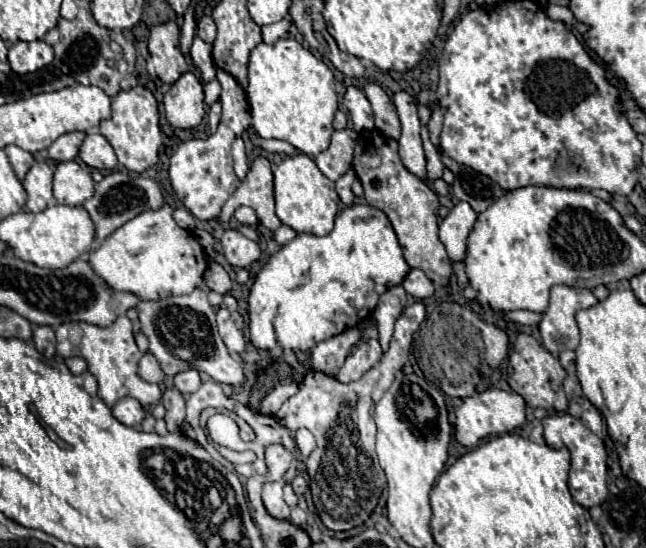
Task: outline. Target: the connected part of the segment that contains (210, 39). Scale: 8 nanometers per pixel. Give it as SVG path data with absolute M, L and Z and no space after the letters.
M205 14L201 18L201 22L197 24L197 36L207 42L207 44L213 44L215 42L215 36L217 36L217 26L213 22L213 18L209 14Z

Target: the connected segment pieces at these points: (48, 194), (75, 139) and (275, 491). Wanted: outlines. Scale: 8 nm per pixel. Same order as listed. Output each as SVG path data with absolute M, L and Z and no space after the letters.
M35 162L23 180L23 188L27 192L27 210L41 212L53 204L53 168L47 162Z
M69 132L69 134L63 134L59 136L49 148L49 158L55 160L55 162L67 162L67 160L75 160L77 158L77 152L79 152L79 146L85 138L85 132Z
M291 466L287 470L287 474L281 478L281 482L267 482L263 486L263 502L265 508L271 516L275 518L283 518L289 520L289 506L283 502L283 486L295 476L295 466Z

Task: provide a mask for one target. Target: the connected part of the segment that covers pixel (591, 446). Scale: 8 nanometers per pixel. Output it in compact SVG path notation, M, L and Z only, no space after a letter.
M555 414L543 418L545 428L545 440L551 448L559 450L563 446L571 452L571 470L569 470L569 490L573 500L583 508L593 508L605 502L609 490L607 490L607 454L603 440L593 434L579 418L573 418L569 414Z

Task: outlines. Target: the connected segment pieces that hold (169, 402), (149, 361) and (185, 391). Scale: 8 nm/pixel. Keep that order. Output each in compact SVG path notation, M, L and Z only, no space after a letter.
M169 388L163 394L161 404L167 410L167 414L165 414L167 430L169 432L179 432L181 426L183 426L183 420L185 420L185 400L183 400L183 396L175 388Z
M147 352L147 354L143 354L143 358L139 360L139 366L137 366L137 374L145 380L145 382L153 382L153 376L161 376L161 370L159 370L161 366L159 366L159 362L157 362L157 358L151 354L151 352Z
M187 370L187 372L179 372L175 378L173 378L173 386L183 394L183 396L189 396L193 394L199 386L201 386L201 378L199 378L199 372L197 370Z

